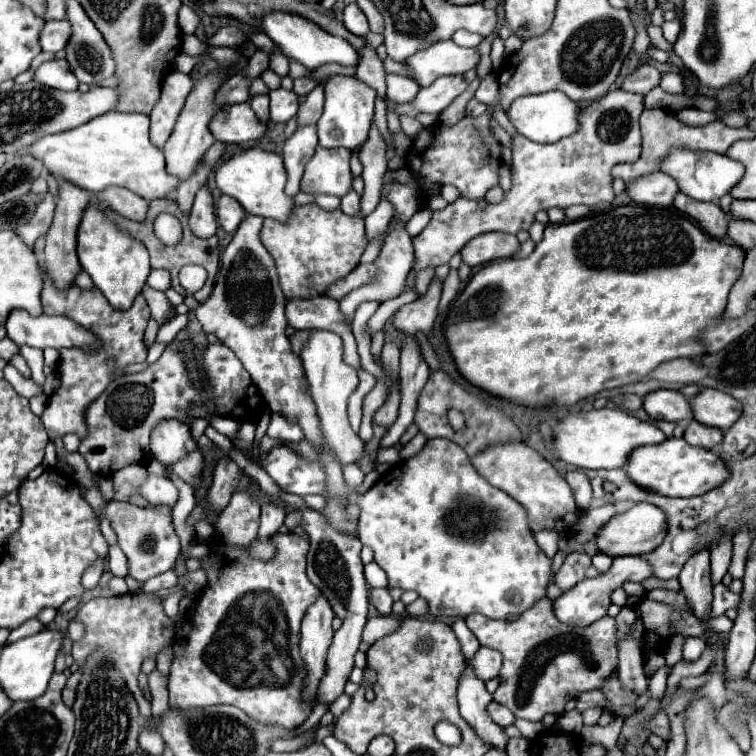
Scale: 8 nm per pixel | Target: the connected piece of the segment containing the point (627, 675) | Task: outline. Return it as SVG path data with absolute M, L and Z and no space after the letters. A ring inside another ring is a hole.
M623 608L617 616L617 648L619 648L619 678L627 690L635 690L643 694L647 690L647 678L643 676L643 652L641 646L631 636L633 622L637 614L635 610Z

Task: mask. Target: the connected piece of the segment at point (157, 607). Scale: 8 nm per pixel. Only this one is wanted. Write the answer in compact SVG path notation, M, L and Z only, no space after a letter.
M123 594L113 598L93 598L87 604L79 608L79 612L73 616L73 620L81 622L85 626L85 634L81 640L73 642L73 658L77 664L81 664L93 650L103 648L113 654L113 662L117 670L127 678L129 690L133 690L133 696L139 702L139 712L143 717L151 715L151 703L143 698L142 692L137 694L137 676L141 672L141 664L149 656L157 656L161 648L165 648L171 640L171 634L175 630L175 622L163 612L163 604L155 600L151 594Z

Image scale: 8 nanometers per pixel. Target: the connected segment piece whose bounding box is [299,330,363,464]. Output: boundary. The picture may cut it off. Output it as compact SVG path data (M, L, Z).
M309 330L309 338L301 350L303 368L311 386L311 396L317 404L321 426L323 426L323 438L327 446L335 452L341 464L357 462L363 456L363 440L351 430L349 416L347 416L347 398L357 388L359 378L357 372L343 362L343 342L337 334L327 330Z

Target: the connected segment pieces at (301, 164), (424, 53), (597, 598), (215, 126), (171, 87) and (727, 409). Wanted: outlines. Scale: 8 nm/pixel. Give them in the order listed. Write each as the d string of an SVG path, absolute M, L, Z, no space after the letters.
M301 126L295 130L295 134L285 142L283 146L283 162L285 170L289 174L287 180L287 194L299 192L299 182L305 170L305 164L311 160L313 152L317 148L317 130L315 126Z
M443 40L409 56L405 66L419 86L429 86L439 76L465 74L465 70L471 70L477 62L477 48L461 48L453 40Z
M609 574L587 578L553 602L555 616L569 626L589 626L605 616L611 604L609 594L615 588L617 580Z
M249 102L225 106L209 124L213 136L227 144L243 144L259 140L267 132L267 124L261 122L251 110Z
M173 72L165 78L161 96L159 96L153 112L149 114L149 118L151 118L151 142L155 146L163 148L163 144L167 142L191 88L193 88L193 80L187 74Z
M713 388L701 390L701 394L691 398L689 402L697 422L707 426L717 426L721 430L731 428L743 412L743 406L739 400Z

